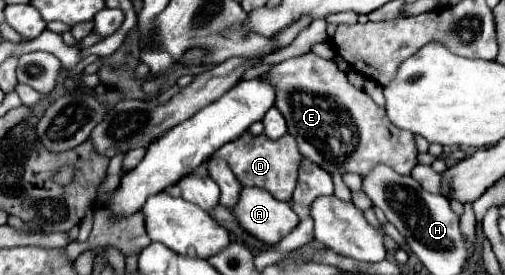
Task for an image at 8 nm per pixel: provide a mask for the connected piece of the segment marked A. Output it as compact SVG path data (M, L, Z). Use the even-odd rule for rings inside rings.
M242 187L238 203L230 211L238 225L264 245L278 243L298 225L298 215L288 203L256 187Z

